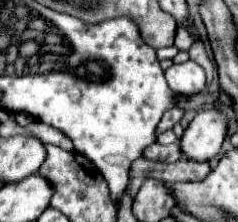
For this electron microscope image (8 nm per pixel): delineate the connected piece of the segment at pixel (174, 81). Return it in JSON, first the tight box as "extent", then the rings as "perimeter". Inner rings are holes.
{"extent":[165,60,207,94],"perimeter":[[[193,60],[185,64],[173,64],[165,70],[165,78],[169,88],[177,94],[201,94],[207,90],[205,70]]]}

